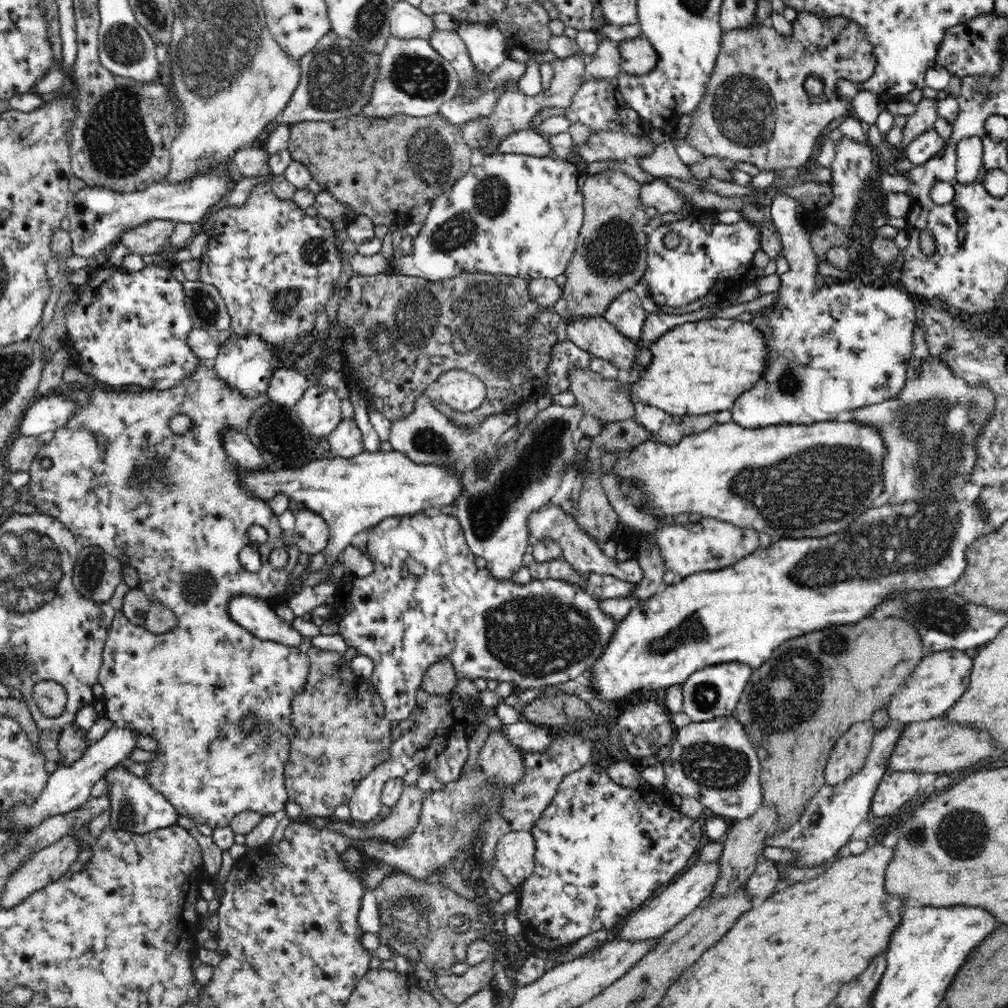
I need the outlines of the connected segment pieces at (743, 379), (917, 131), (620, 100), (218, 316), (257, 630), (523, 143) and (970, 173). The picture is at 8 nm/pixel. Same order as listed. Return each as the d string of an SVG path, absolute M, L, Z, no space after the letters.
M712 317L686 322L667 330L647 348L652 360L636 382L628 383L630 401L678 417L731 411L734 402L767 368L765 337L756 326L737 318Z
M923 98L915 104L915 113L907 116L906 126L903 128L904 136L901 147L898 150L904 153L907 144L910 144L914 138L918 138L935 127L937 118L939 117L937 111L937 100Z
M615 80L582 83L567 108L567 119L581 122L593 130L621 131L628 122L626 101Z
M187 280L183 282L185 303L194 328L200 328L215 334L226 330L231 324L226 303L220 291L210 284Z
M236 594L228 600L230 619L256 638L294 647L303 641L304 637L291 627L290 622L278 617L265 600L248 594Z
M530 129L515 131L508 137L502 138L496 146L486 146L486 148L475 148L484 156L495 155L496 153L522 153L528 156L554 156L552 146L542 136L539 136Z
M978 136L963 138L957 146L956 180L967 188L982 168L982 141Z

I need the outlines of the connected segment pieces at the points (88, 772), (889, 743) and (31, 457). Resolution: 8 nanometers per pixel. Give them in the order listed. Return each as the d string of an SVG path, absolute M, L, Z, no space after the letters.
M111 727L97 742L91 744L83 755L71 765L59 764L58 768L49 776L43 793L38 797L34 806L18 806L10 812L10 818L18 827L36 827L48 817L71 812L84 805L90 798L92 786L106 775L106 772L130 755L138 746L141 732L133 728Z
M891 721L887 727L878 731L874 735L871 753L865 765L846 782L834 786L825 784L810 800L810 806L806 808L798 824L790 827L788 832L775 833L765 839L768 851L771 852L776 847L789 849L797 853L797 861L792 863L792 867L804 867L805 865L814 867L832 858L836 852L848 844L858 824L871 816L872 796L882 776L886 773L884 772L886 758L892 754L894 742L898 740L902 727L902 724Z
M22 436L14 439L6 457L10 473L28 472L32 462L38 457L38 451L47 443L39 436Z

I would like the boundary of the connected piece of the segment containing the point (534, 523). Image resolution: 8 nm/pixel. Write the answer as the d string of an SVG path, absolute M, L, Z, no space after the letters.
M548 503L537 513L532 513L529 520L529 529L534 540L542 540L542 538L555 540L563 550L564 561L572 565L576 573L609 574L620 580L634 583L634 586L640 584L640 581L644 578L644 571L636 559L619 561L616 558L606 557L602 553L602 547L598 546L598 543L592 537L580 531L573 515L566 515L556 504Z

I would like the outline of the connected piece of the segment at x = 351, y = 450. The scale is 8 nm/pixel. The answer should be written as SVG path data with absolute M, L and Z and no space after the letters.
M352 420L340 421L339 425L325 438L325 441L337 456L343 458L352 458L365 451L362 433Z

